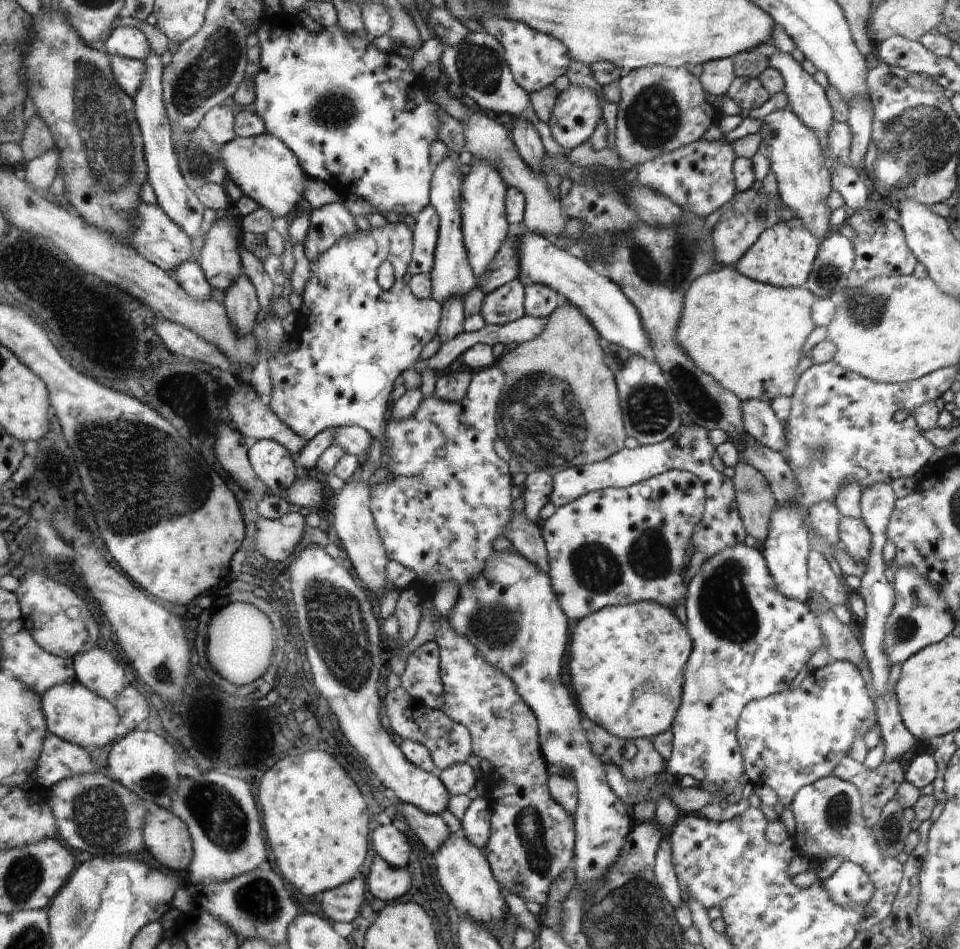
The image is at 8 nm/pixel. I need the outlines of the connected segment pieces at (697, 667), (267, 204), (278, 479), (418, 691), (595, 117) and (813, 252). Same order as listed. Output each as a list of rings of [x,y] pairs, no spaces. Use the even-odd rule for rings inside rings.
[[[746,543],[724,547],[722,552],[718,551],[703,562],[688,584],[688,598],[684,606],[693,650],[685,670],[680,710],[669,728],[673,734],[673,751],[666,763],[666,771],[674,780],[692,776],[698,784],[704,784],[712,791],[720,790],[725,798],[732,794],[740,774],[745,770],[744,754],[737,741],[738,722],[744,708],[754,698],[784,692],[814,653],[828,648],[827,638],[818,617],[808,610],[806,602],[779,591],[769,571],[768,561],[764,560],[756,546],[748,548]]]
[[[269,132],[250,138],[236,137],[223,145],[221,153],[234,184],[244,195],[266,209],[274,219],[289,217],[302,205],[307,176],[297,156],[280,138]]]
[[[258,439],[248,450],[248,456],[256,476],[266,488],[286,491],[296,480],[290,451],[278,441]]]
[[[436,641],[422,644],[405,661],[405,668],[400,672],[401,687],[416,702],[441,710],[443,686]]]
[[[570,83],[557,94],[547,124],[554,140],[568,153],[589,140],[602,118],[602,102],[594,89]]]
[[[790,219],[774,224],[762,232],[760,238],[734,268],[742,276],[777,287],[804,287],[818,254],[820,241],[805,227],[800,219]]]

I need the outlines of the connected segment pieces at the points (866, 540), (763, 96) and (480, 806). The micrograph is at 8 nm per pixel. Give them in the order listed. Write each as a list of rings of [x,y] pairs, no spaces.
[[[842,517],[839,522],[839,537],[845,551],[859,565],[866,565],[871,554],[872,536],[862,520]]]
[[[734,77],[727,94],[739,107],[746,110],[760,108],[771,96],[759,79]]]
[[[477,797],[461,819],[461,831],[476,848],[484,849],[489,841],[491,829],[491,809],[488,798]]]

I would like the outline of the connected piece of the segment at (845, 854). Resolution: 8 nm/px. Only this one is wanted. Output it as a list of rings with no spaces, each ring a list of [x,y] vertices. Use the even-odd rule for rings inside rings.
[[[830,774],[802,787],[790,806],[796,821],[793,839],[798,854],[808,856],[815,865],[826,857],[842,857],[845,861],[852,861],[865,869],[872,881],[874,892],[865,906],[858,932],[868,930],[892,914],[893,902],[900,890],[905,865],[900,863],[897,857],[889,857],[883,853],[871,828],[866,827],[858,788],[843,781],[841,777]]]

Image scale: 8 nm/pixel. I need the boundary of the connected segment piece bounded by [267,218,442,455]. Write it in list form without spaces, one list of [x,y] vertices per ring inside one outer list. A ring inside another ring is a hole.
[[[390,218],[387,225],[381,228],[375,228],[368,232],[360,231],[351,239],[344,239],[338,241],[332,248],[328,249],[316,262],[311,263],[311,278],[308,284],[305,286],[304,293],[302,295],[303,303],[300,311],[306,312],[306,320],[308,320],[308,328],[304,328],[304,334],[310,336],[312,340],[316,340],[316,348],[312,348],[312,354],[306,352],[302,354],[302,343],[299,343],[298,348],[293,350],[294,354],[286,354],[291,351],[289,340],[283,343],[280,347],[280,352],[273,356],[268,356],[268,374],[272,381],[272,393],[270,396],[270,408],[274,409],[274,412],[280,417],[282,421],[285,421],[287,425],[299,437],[304,438],[306,442],[310,442],[316,438],[318,434],[326,429],[334,429],[343,427],[344,425],[356,425],[366,429],[375,440],[379,440],[383,446],[382,452],[384,455],[388,455],[389,452],[385,446],[385,439],[387,438],[386,420],[384,420],[384,414],[386,414],[386,408],[388,408],[388,396],[392,392],[392,384],[394,380],[402,374],[402,370],[412,369],[412,366],[416,364],[422,348],[436,336],[436,330],[440,326],[442,313],[441,304],[434,299],[420,299],[415,296],[411,288],[408,288],[402,280],[402,276],[406,274],[406,268],[409,268],[410,259],[413,258],[413,232],[410,232],[406,224],[396,220],[396,218]],[[382,262],[391,262],[394,269],[394,284],[389,290],[383,290],[377,282],[376,272]]]

